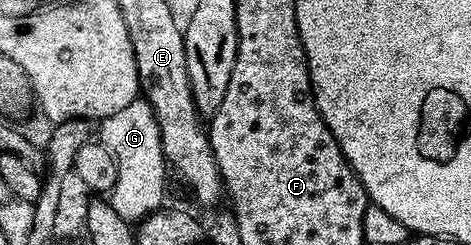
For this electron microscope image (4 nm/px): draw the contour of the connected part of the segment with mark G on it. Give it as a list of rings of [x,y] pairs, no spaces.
[[[136,98],[129,106],[110,115],[100,123],[99,140],[117,161],[118,178],[109,194],[109,202],[118,216],[128,222],[138,222],[158,211],[164,205],[167,163],[151,104],[146,99]]]

